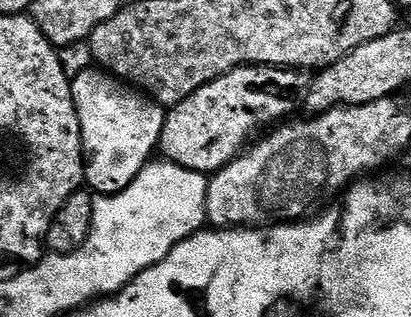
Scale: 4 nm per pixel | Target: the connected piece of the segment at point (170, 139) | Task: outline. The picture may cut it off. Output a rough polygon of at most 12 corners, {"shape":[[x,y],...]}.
{"shape":[[228,70],[166,113],[160,157],[206,176],[302,105],[308,73]]}

